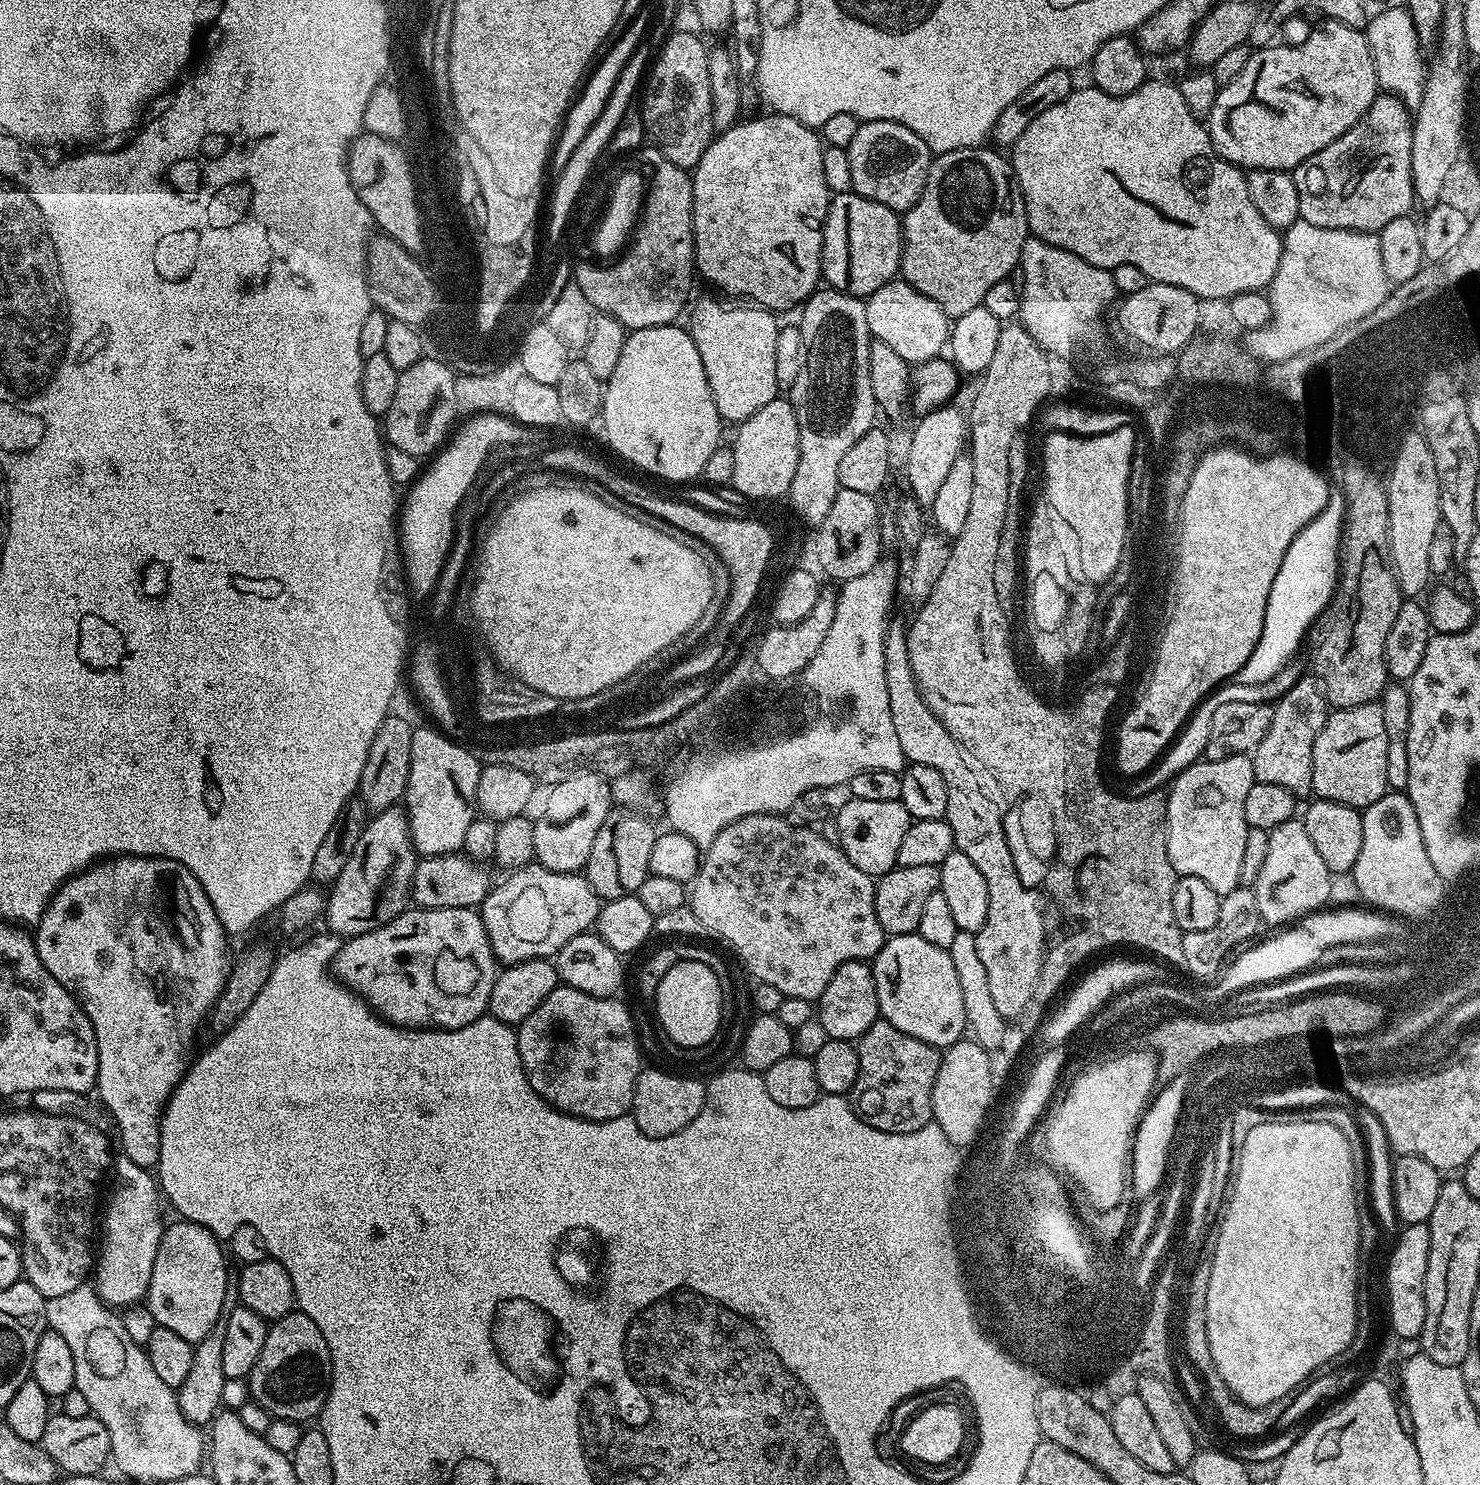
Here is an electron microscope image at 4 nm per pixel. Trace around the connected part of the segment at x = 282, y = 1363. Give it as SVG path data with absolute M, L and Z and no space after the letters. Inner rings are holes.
M299 1310L271 1321L262 1354L258 1354L258 1362L254 1362L254 1370L246 1379L251 1400L261 1404L273 1418L315 1421L332 1388L332 1359L322 1330Z

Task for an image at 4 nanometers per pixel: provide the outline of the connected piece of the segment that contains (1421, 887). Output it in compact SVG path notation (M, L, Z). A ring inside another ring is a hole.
M1389 790L1378 802L1363 809L1362 815L1362 851L1350 873L1350 879L1364 899L1361 901L1409 921L1430 915L1439 906L1445 885L1426 854L1418 814L1414 814L1414 806L1407 795L1400 790Z

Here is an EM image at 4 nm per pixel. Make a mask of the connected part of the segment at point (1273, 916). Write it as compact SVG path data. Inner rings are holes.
M1303 819L1282 822L1282 826L1269 831L1268 837L1270 846L1266 849L1262 871L1258 873L1254 885L1258 914L1265 925L1288 926L1310 912L1321 911L1331 901L1328 899L1332 896L1333 877L1318 850L1314 850L1314 842L1310 842L1310 834L1306 834Z

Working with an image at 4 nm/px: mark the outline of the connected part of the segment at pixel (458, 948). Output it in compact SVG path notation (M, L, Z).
M409 907L386 926L361 936L349 936L332 960L333 976L361 996L381 1020L398 1028L461 1028L488 1012L490 990L498 975L498 961L490 946L479 911L470 908Z

